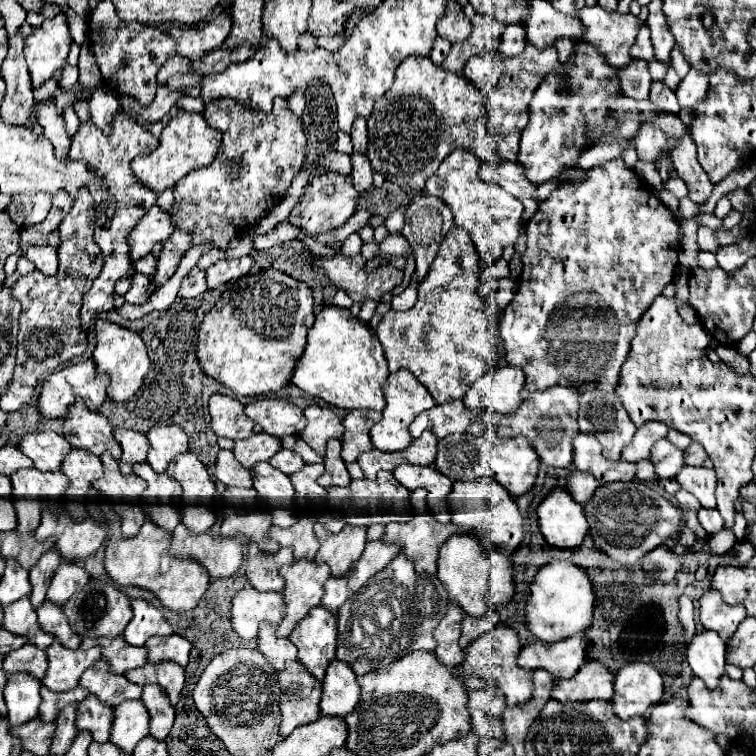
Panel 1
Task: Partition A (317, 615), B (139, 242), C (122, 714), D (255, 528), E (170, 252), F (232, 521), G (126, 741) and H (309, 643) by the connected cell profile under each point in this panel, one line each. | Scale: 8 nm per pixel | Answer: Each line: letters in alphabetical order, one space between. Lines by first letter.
A H
B
C G
D F
E

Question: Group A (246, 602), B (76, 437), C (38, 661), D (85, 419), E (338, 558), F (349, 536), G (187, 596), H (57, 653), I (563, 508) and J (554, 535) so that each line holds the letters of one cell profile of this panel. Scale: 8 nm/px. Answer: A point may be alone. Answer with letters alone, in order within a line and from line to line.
A
B D
C
E F
G
H
I J

